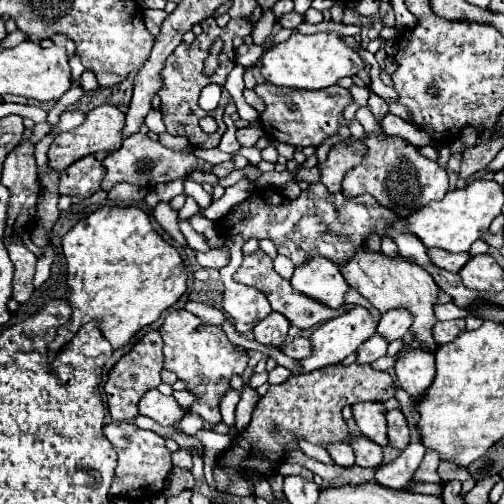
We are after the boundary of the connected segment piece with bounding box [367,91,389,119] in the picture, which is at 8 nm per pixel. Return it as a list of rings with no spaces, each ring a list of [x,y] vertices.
[[[371,91],[371,97],[369,97],[369,109],[373,111],[373,115],[377,117],[377,119],[383,119],[387,113],[389,113],[389,105],[387,105],[387,101],[385,99],[381,99],[379,95],[375,95],[373,91]]]

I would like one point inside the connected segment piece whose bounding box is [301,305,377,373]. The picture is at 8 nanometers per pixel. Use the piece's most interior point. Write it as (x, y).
(332, 342)

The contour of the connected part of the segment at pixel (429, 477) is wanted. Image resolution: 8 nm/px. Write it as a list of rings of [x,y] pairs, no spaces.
[[[429,450],[425,453],[421,465],[413,475],[413,483],[441,483],[437,474],[440,456],[437,452]]]

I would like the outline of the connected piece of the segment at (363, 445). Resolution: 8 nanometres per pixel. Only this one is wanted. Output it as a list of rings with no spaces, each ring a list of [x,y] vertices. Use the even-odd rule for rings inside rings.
[[[357,437],[353,443],[351,443],[357,459],[355,463],[359,467],[371,467],[371,469],[377,469],[383,465],[383,449],[377,447],[373,441],[365,439],[365,437]]]

